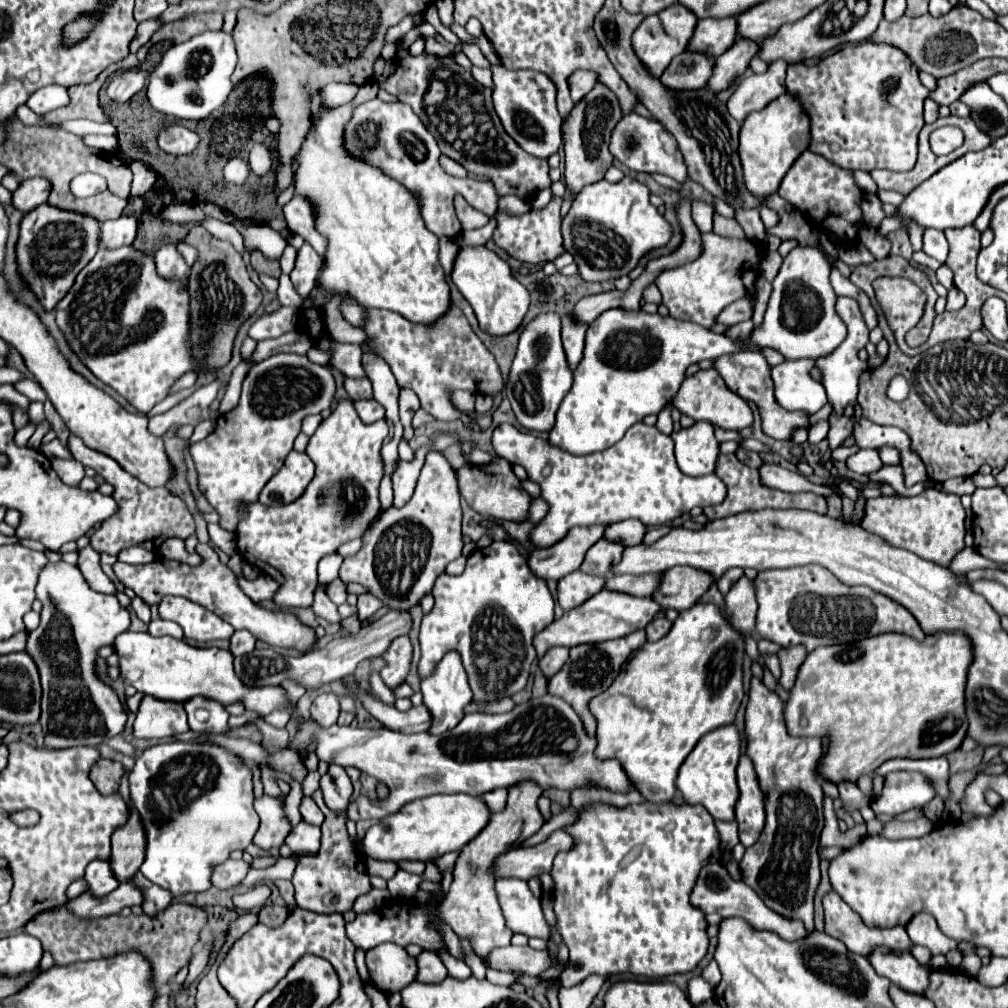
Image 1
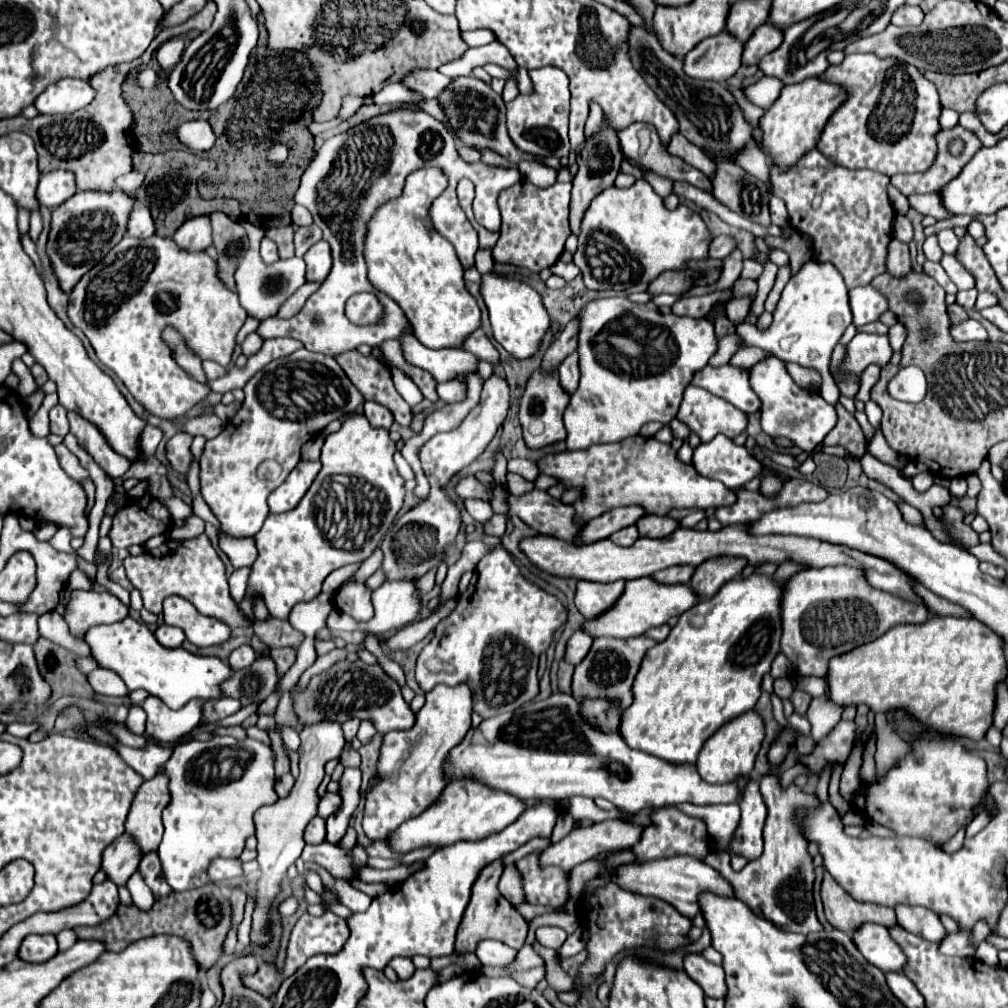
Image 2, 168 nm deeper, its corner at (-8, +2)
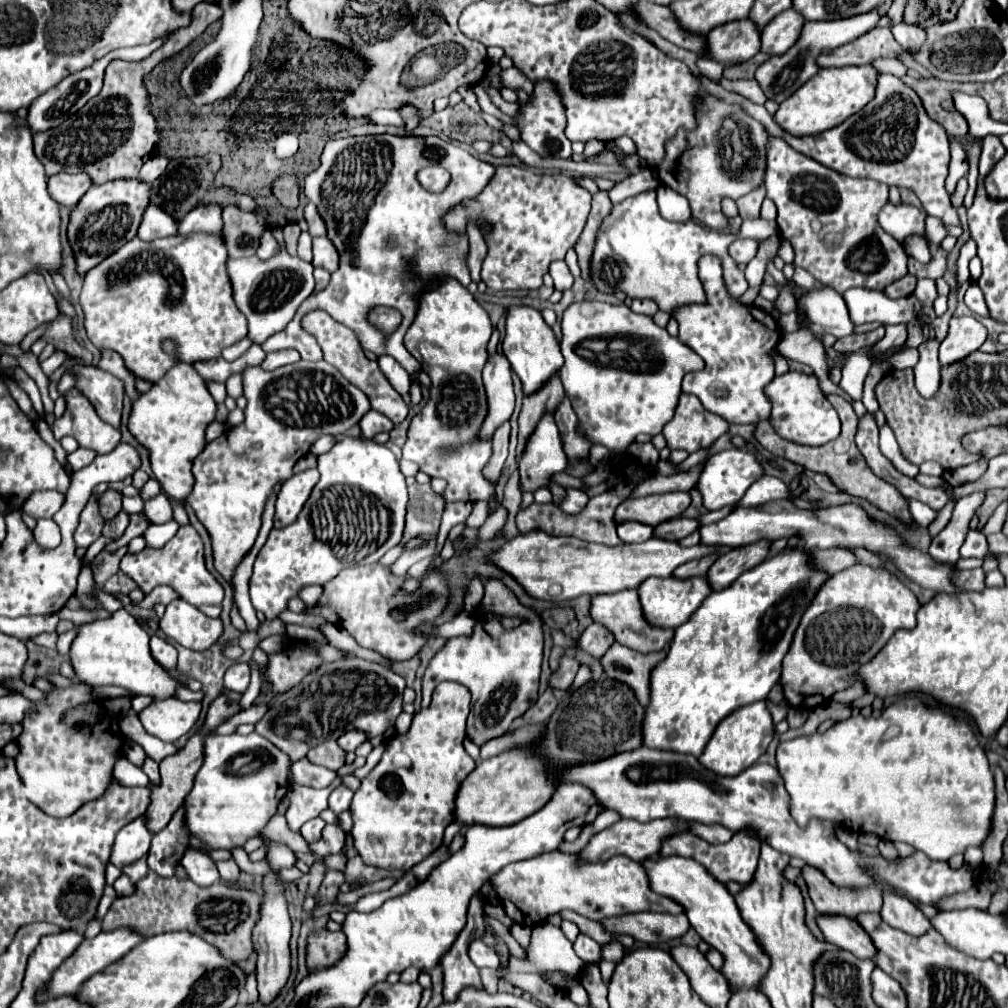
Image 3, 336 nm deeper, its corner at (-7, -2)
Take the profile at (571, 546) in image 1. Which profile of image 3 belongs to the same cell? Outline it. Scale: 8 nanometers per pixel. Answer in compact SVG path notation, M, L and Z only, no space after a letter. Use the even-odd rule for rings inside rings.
M668 492L668 494L652 494L646 498L624 500L614 514L614 522L644 522L648 526L656 526L670 518L680 516L690 504L688 492Z

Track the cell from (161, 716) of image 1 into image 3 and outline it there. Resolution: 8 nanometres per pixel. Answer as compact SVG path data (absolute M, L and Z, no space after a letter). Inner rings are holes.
M168 698L154 700L142 712L138 712L138 718L148 734L158 736L164 742L176 742L194 728L200 710L202 702L182 702L178 698Z

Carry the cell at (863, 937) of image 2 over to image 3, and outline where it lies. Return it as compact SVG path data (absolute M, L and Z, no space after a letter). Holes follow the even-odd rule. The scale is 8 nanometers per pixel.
M818 914L818 926L830 944L852 952L856 958L870 958L870 960L876 958L876 946L872 944L870 936L858 922L846 916Z

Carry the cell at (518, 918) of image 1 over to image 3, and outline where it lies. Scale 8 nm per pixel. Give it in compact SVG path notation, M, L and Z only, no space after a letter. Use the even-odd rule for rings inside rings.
M542 924L532 930L532 940L528 946L528 960L516 960L510 956L512 972L534 972L562 970L572 976L580 976L584 962L572 950L572 942L562 934L558 926Z

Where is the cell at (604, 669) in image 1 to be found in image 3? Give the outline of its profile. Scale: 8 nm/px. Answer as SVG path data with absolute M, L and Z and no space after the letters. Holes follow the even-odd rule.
M614 642L608 652L600 658L602 670L606 678L620 680L626 686L630 686L642 706L648 706L648 682L650 682L650 670L666 656L664 650L658 652L636 652L628 646L622 646Z

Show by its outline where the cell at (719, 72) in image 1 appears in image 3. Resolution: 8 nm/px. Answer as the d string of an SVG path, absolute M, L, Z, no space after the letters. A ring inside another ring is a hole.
M786 10L778 14L778 18L770 20L762 28L762 46L760 52L764 54L784 54L796 40L798 40L798 30L802 28L804 18L800 14L794 14L794 10Z

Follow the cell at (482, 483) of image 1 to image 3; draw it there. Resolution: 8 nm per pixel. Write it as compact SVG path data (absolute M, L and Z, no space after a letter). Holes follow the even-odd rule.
M618 482L614 490L610 492L604 492L600 496L594 496L590 498L588 506L578 512L578 514L564 514L556 504L548 502L548 504L530 504L528 508L522 508L520 510L520 532L532 532L532 530L542 530L550 536L574 536L574 538L580 538L584 542L596 542L596 544L606 544L606 546L616 546L616 544L622 544L620 538L616 536L616 524L614 524L614 510L616 506L628 498L630 490L636 486L636 482Z

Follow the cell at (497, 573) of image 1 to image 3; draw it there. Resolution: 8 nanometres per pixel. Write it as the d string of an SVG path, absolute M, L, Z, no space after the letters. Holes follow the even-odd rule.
M484 578L482 608L492 614L492 618L476 618L474 632L470 636L458 636L446 640L446 644L434 654L424 676L422 676L422 706L430 704L432 690L444 680L460 682L472 692L472 720L474 726L468 728L468 736L474 744L486 742L486 738L496 738L504 734L512 720L522 716L538 700L538 680L540 662L544 646L542 618L538 612L524 606L516 594L500 578ZM504 618L524 620L514 628L502 624Z

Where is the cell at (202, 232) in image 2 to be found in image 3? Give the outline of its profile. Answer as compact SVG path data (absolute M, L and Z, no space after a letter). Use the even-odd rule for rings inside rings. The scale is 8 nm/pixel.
M218 204L210 206L198 206L186 218L178 224L178 234L188 236L192 232L206 232L206 234L218 234L222 230L222 208Z

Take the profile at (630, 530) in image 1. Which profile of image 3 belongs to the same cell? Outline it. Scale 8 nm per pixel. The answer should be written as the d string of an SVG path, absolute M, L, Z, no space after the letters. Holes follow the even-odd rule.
M678 516L678 518L672 518L672 520L666 520L666 522L658 524L658 526L654 528L654 536L666 538L666 540L682 540L682 538L686 538L688 534L692 534L698 526L700 526L700 524L698 524L696 518L692 520L692 518L682 518L682 516Z

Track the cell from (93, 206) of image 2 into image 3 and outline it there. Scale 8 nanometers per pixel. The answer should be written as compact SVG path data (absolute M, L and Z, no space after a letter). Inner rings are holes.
M114 180L92 186L70 214L68 242L74 250L78 274L84 276L90 268L120 250L130 238L136 236L142 212L150 200L150 186L138 180Z

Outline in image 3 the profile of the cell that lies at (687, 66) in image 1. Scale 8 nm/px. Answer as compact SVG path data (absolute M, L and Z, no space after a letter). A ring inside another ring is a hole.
M746 18L714 28L706 38L706 56L724 68L754 58L760 50L760 30Z

